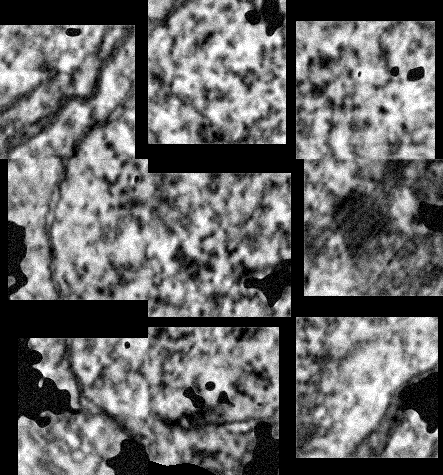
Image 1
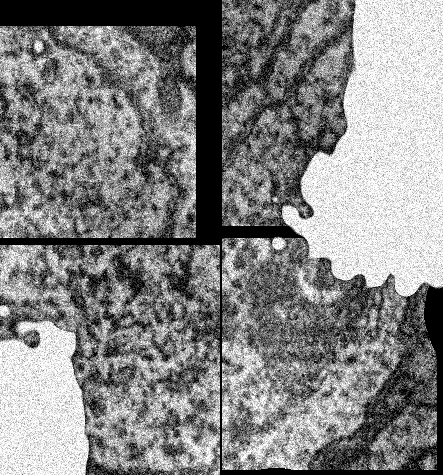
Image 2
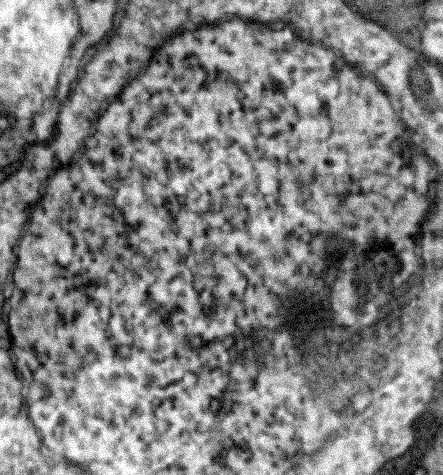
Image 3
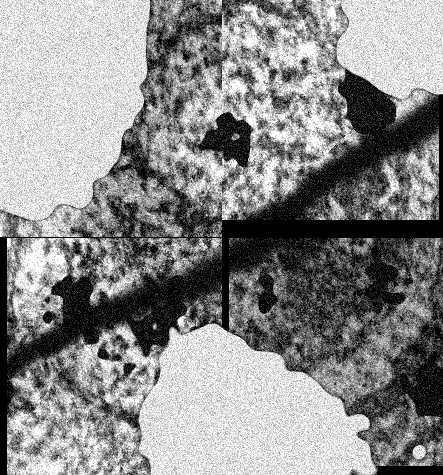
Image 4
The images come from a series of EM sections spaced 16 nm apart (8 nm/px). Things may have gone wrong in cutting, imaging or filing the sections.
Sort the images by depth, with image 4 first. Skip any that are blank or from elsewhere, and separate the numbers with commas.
4, 1, 3, 2

